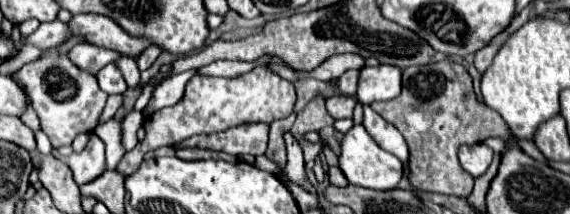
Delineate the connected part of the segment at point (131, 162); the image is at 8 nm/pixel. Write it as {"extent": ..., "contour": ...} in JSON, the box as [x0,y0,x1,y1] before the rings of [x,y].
{"extent":[115,65,297,175],"contour":[[[257,65],[257,69],[251,69],[249,73],[243,73],[243,75],[231,77],[231,79],[195,75],[187,83],[185,95],[179,103],[175,103],[173,107],[159,109],[149,119],[145,119],[145,123],[143,123],[145,139],[139,141],[133,151],[127,151],[115,169],[123,175],[127,175],[127,173],[131,175],[133,171],[137,171],[137,167],[143,161],[143,155],[147,151],[153,151],[153,149],[165,147],[165,145],[181,143],[193,135],[219,133],[229,127],[235,127],[241,123],[251,123],[251,121],[273,123],[277,119],[287,117],[293,111],[295,97],[297,95],[295,95],[293,83],[275,75],[273,71],[269,71],[263,65]]]}

